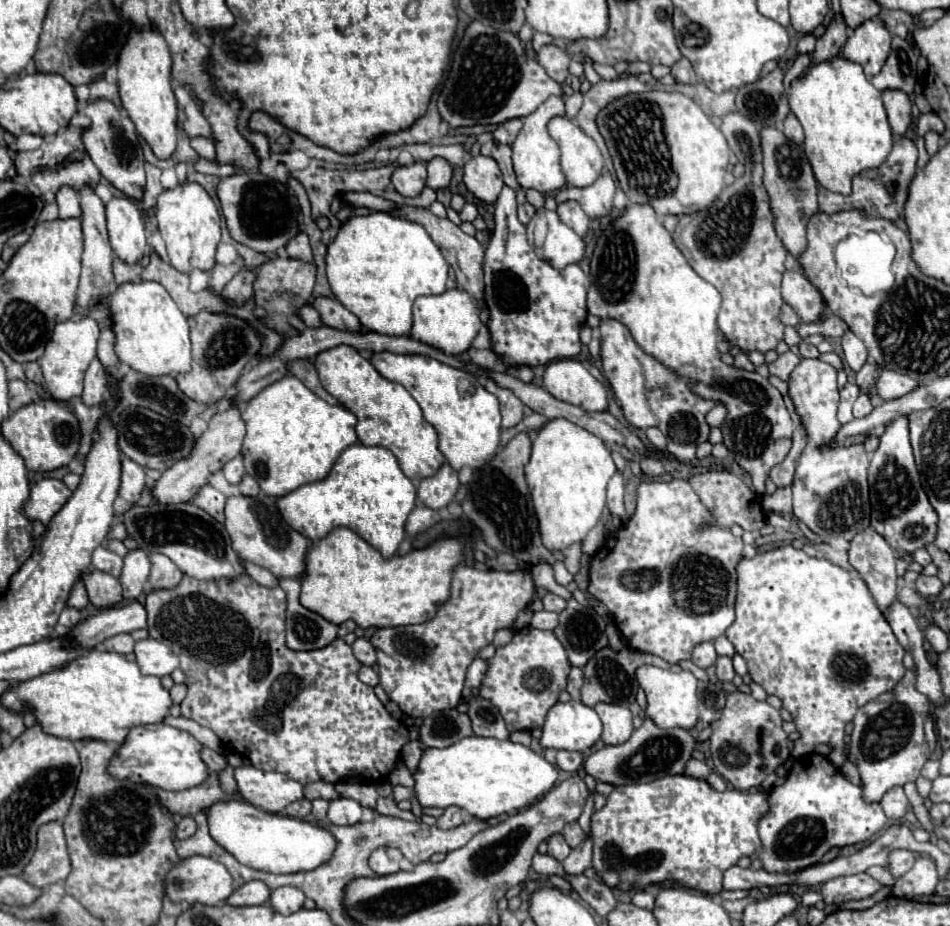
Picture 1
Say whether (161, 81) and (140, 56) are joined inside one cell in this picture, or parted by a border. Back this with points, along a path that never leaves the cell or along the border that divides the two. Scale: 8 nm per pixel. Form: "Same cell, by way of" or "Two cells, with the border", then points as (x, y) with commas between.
Same cell, by way of (155, 84), (139, 72)

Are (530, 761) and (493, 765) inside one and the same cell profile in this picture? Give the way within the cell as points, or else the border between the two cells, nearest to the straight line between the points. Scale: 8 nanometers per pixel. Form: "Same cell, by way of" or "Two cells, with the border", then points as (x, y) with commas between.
Same cell, by way of (511, 763)

